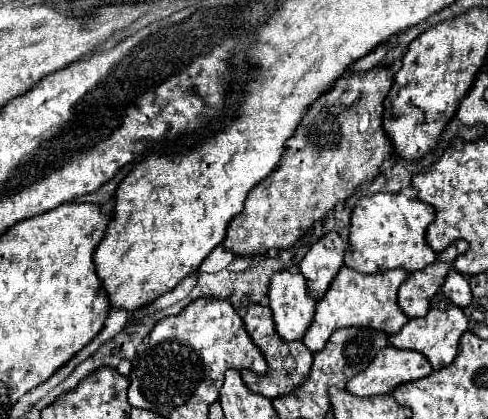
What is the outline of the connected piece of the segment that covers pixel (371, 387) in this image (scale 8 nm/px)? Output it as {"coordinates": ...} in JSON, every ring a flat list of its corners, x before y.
{"coordinates":[[387,346,379,350,373,362,347,382,347,390,355,396,389,394,393,388,405,382,425,378,433,368,415,350,399,350]]}

